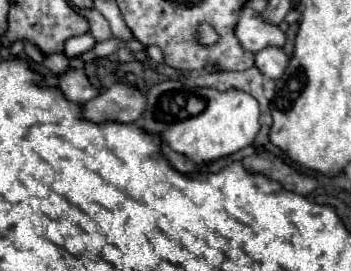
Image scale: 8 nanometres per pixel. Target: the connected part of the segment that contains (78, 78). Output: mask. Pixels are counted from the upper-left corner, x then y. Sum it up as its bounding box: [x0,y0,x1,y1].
[56,65,98,105]

